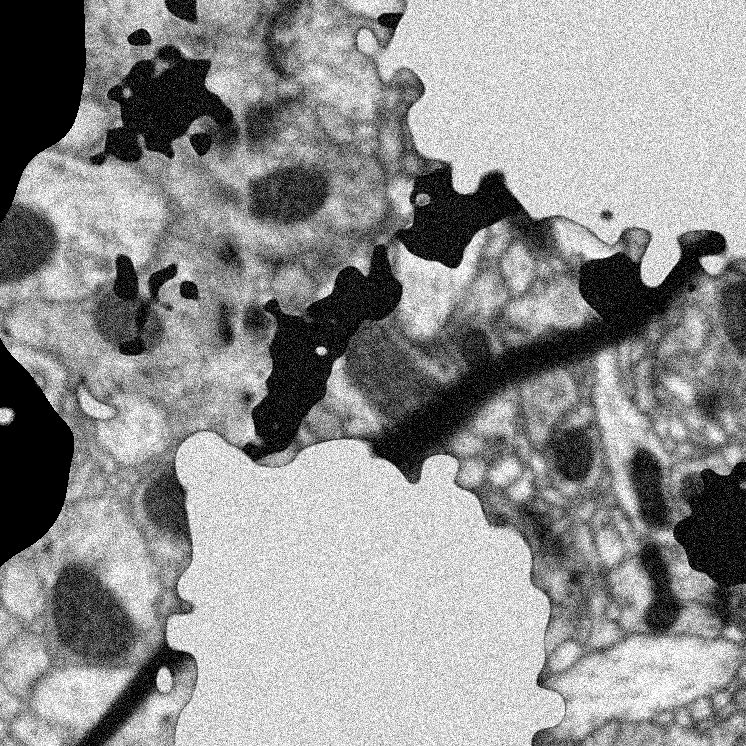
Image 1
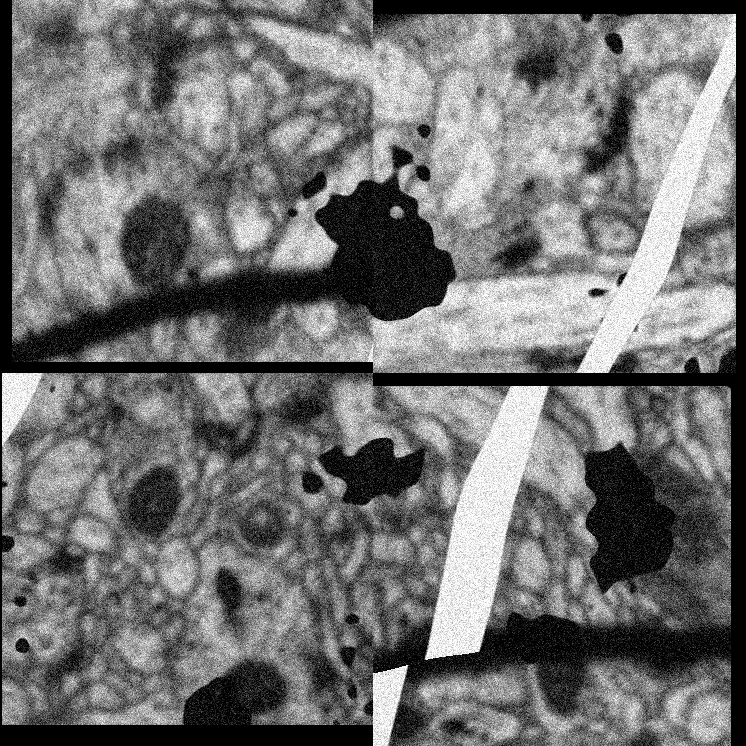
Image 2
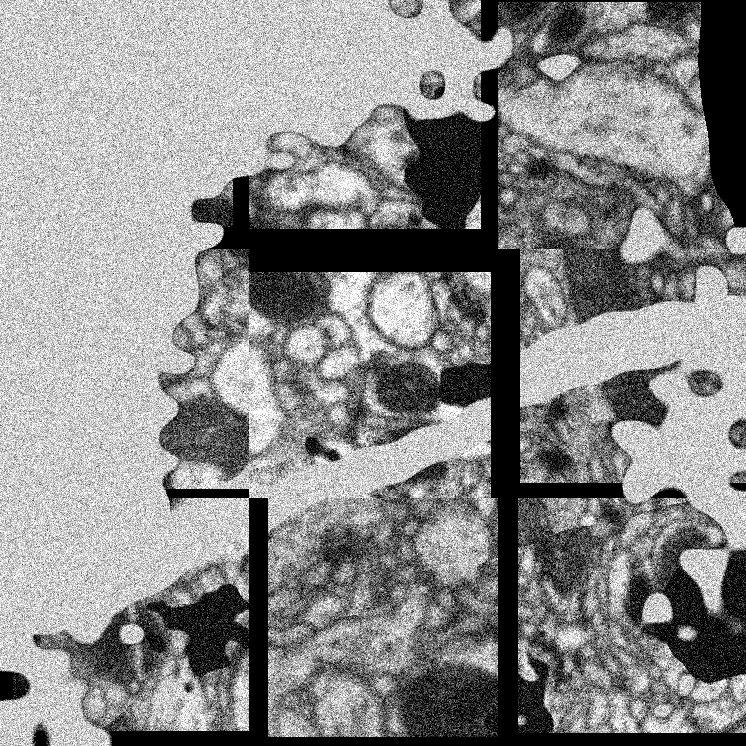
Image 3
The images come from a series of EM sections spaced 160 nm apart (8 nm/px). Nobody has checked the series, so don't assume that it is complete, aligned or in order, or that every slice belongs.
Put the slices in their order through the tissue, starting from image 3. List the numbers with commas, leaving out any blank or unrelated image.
3, 1, 2

